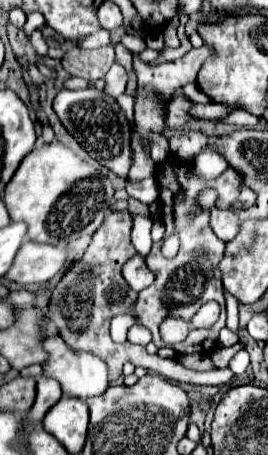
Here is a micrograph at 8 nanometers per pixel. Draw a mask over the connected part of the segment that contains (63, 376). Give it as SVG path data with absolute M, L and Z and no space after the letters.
M47 335L43 339L43 349L45 353L49 355L47 361L43 363L43 375L51 377L51 379L57 379L61 383L61 389L65 395L71 395L71 397L79 397L79 399L89 399L89 397L95 397L95 395L101 395L107 387L109 387L109 379L107 379L107 365L91 355L91 353L79 353L79 351L73 351L65 345L65 341L61 339L61 335Z

